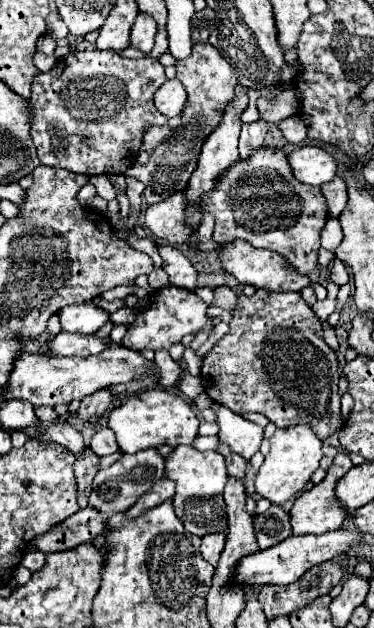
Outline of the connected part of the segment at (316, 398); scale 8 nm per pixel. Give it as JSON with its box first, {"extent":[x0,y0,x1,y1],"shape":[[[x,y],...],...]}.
{"extent":[203,290,345,440],"shape":[[[257,290],[253,296],[239,296],[239,304],[233,312],[229,332],[213,346],[203,360],[203,388],[207,396],[227,406],[229,410],[259,412],[269,418],[277,428],[295,424],[307,424],[313,432],[325,440],[335,436],[345,420],[341,416],[341,394],[339,394],[339,360],[331,346],[323,340],[323,326],[317,314],[307,306],[299,292],[267,292]]]}

